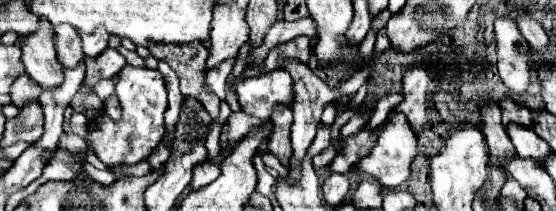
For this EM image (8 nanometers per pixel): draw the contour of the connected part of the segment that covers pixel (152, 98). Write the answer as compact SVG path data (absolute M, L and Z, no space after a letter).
M125 65L119 73L119 80L115 86L115 92L123 109L123 117L119 123L113 123L107 115L101 115L91 125L91 145L99 161L107 167L127 163L135 165L141 159L149 157L149 153L157 147L161 141L165 129L163 129L163 113L167 109L167 89L165 81L159 71L151 69L135 69L131 65Z

